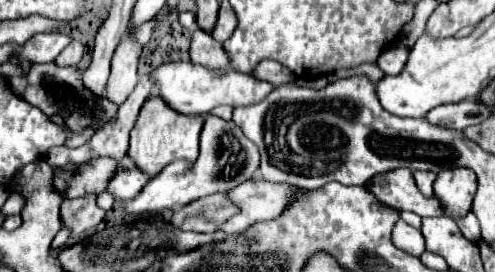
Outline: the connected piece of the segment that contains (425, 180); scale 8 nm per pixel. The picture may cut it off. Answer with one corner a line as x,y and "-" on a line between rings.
415,171
415,183
417,187
421,189
421,193
425,197
431,197
433,195
433,181
435,181
435,173
431,171

